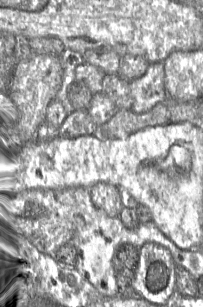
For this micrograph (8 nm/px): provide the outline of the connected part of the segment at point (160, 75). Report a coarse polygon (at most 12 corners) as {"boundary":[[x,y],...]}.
{"boundary":[[150,64],[130,84],[130,111],[142,114],[169,98],[164,64]]}

